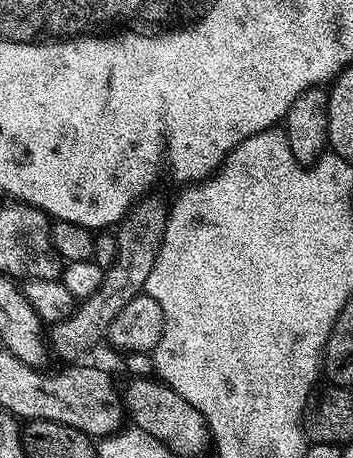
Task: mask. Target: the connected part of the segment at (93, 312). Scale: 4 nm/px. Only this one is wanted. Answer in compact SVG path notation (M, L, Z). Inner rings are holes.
M143 198L130 207L126 218L116 225L116 258L112 266L108 266L102 273L100 286L96 286L88 299L81 301L60 322L49 325L48 340L51 351L67 360L75 359L76 354L92 347L101 337L109 333L110 324L132 302L132 298L143 295L148 274L152 274L152 262L156 262L156 254L160 250L160 242L164 238L166 229L167 205L158 200Z

